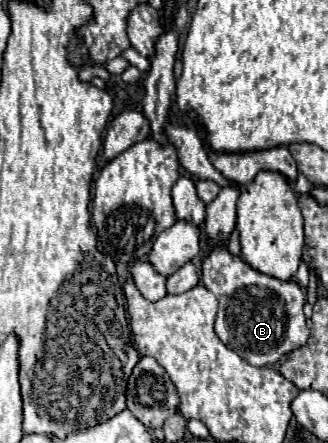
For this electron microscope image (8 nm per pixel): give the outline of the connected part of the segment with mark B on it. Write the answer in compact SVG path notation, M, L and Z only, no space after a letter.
M216 247L206 257L206 269L202 263L202 285L210 289L218 299L218 315L216 315L216 335L230 349L240 349L238 353L246 363L254 367L272 367L290 351L302 347L310 335L306 327L306 319L302 313L304 293L296 281L280 281L276 277L268 277L252 267L248 267L240 257L232 257L226 247Z

